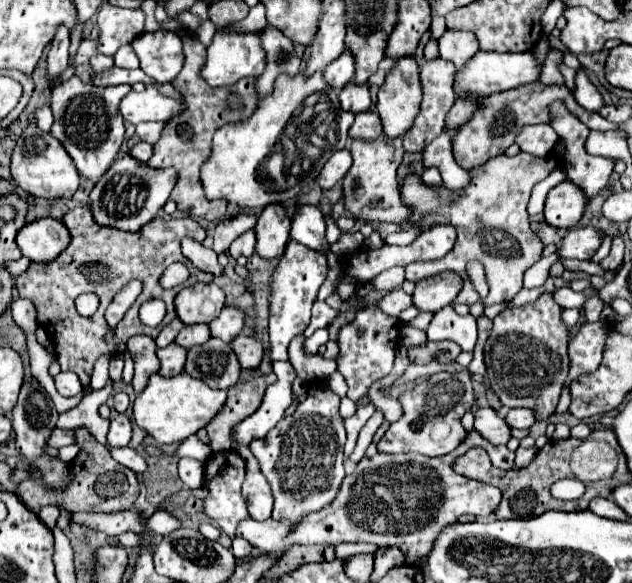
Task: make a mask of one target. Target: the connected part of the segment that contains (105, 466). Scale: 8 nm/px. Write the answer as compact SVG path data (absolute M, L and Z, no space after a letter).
M76 429L76 443L80 445L80 453L70 463L74 471L74 481L72 481L72 487L68 487L68 491L54 495L36 481L36 475L32 475L32 479L22 481L20 487L16 489L18 499L24 501L34 513L40 513L40 509L46 505L64 507L68 511L98 511L98 513L120 513L130 509L140 495L140 483L136 473L120 465L118 461L114 461L108 449L100 445L86 429Z

